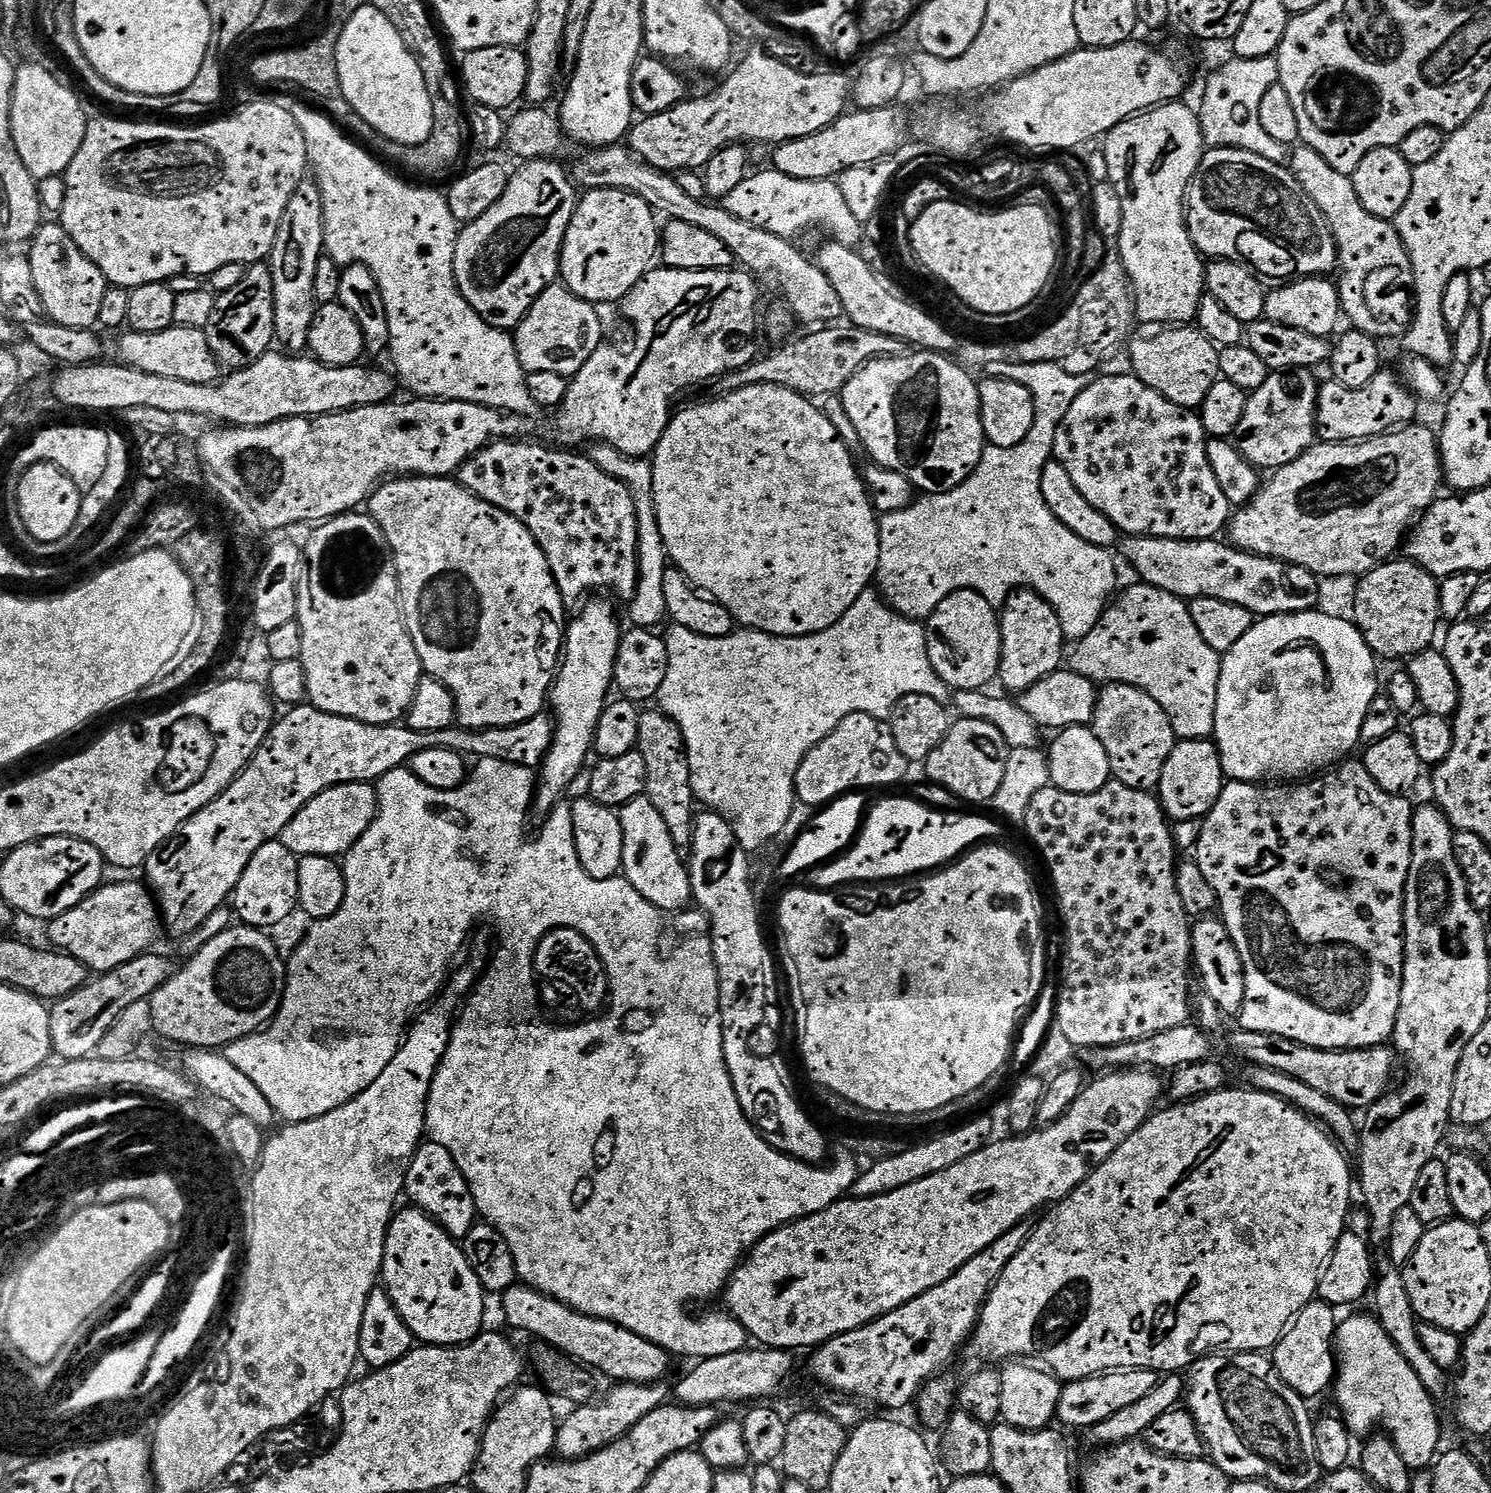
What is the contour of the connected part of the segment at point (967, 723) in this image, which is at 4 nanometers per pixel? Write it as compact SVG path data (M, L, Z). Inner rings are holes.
M957 719L949 727L946 738L930 754L930 758L923 761L924 772L940 788L969 800L972 804L987 805L998 793L1002 778L1006 775L1006 764L1010 751L1006 738L1002 738L995 726L985 720Z

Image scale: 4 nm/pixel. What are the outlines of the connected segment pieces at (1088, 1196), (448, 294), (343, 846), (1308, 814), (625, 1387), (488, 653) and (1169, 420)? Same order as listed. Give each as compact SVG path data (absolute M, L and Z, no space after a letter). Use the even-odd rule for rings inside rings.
M1225 1086L1218 1092L1207 1092L1205 1096L1200 1096L1197 1100L1176 1102L1171 1105L1173 1108L1161 1107L1159 1110L1153 1111L1148 1120L1138 1130L1134 1130L1134 1134L1130 1134L1130 1138L1126 1138L1126 1142L1122 1142L1122 1146L1118 1146L1118 1150L1114 1150L1114 1154L1110 1154L1110 1158L1106 1158L1106 1162L1102 1162L1095 1168L1065 1200L1059 1201L1051 1209L1053 1212L1040 1225L1037 1223L1033 1227L1032 1234L1024 1241L1022 1250L1018 1250L1018 1254L1014 1254L1014 1258L1010 1258L1010 1266L1006 1266L1006 1270L1002 1270L998 1282L993 1286L992 1293L989 1294L988 1300L984 1304L984 1309L980 1312L980 1321L976 1323L976 1331L970 1337L970 1348L972 1344L973 1350L984 1359L981 1361L1000 1362L996 1360L1004 1360L1003 1362L1012 1362L1017 1358L1035 1358L1053 1376L1057 1376L1060 1381L1071 1382L1081 1380L1087 1376L1099 1376L1101 1372L1130 1368L1151 1368L1157 1374L1180 1374L1191 1369L1197 1360L1203 1360L1206 1356L1231 1354L1233 1352L1264 1354L1275 1349L1276 1343L1283 1338L1285 1330L1295 1320L1297 1314L1307 1304L1317 1299L1320 1274L1323 1272L1338 1238L1346 1230L1347 1224L1344 1223L1348 1220L1348 1207L1352 1204L1352 1192L1354 1196L1354 1168L1353 1165L1352 1168L1348 1165L1348 1160L1344 1157L1347 1156L1345 1149L1336 1143L1328 1129L1319 1120L1307 1116L1305 1112L1295 1108L1293 1104L1288 1104L1282 1098L1278 1098L1269 1092L1258 1092L1248 1086L1243 1086L1244 1088L1232 1087Z
M341 132L336 136L336 152L308 155L324 203L323 251L339 266L364 264L370 274L378 278L382 302L386 302L386 318L390 322L390 357L395 375L416 398L474 402L514 416L535 417L538 407L530 396L515 339L505 329L486 323L458 290L454 274L458 225L454 214L450 214L447 195L399 180L383 168L384 164L367 147L352 140Z
M339 784L315 796L279 834L282 846L294 855L343 857L366 834L374 822L378 798L375 787L367 784Z
M1341 762L1335 765L1334 770L1325 771L1315 778L1305 779L1303 782L1280 782L1275 786L1259 784L1245 784L1243 780L1234 780L1225 783L1218 802L1208 811L1199 825L1200 837L1196 840L1196 853L1194 859L1206 877L1206 882L1214 886L1214 894L1218 894L1218 916L1224 921L1226 930L1242 958L1242 966L1245 970L1246 992L1244 1008L1238 1015L1239 1027L1245 1032L1257 1032L1258 1034L1274 1034L1278 1038L1290 1038L1290 1042L1300 1042L1302 1046L1312 1046L1318 1050L1350 1050L1351 1048L1379 1048L1387 1045L1392 1040L1392 1031L1398 1018L1398 1006L1402 994L1402 978L1404 977L1404 891L1406 890L1406 878L1410 874L1410 858L1412 857L1412 814L1414 804L1408 801L1407 795L1391 796L1370 774L1364 769L1363 763L1348 764Z
M667 1383L658 1384L616 1384L605 1394L600 1401L589 1402L571 1410L568 1417L559 1421L556 1430L556 1447L554 1449L557 1457L565 1460L580 1460L589 1456L591 1452L602 1450L613 1444L615 1440L621 1440L629 1430L650 1410L659 1408L670 1396L670 1388Z
M406 476L389 479L381 483L380 487L368 497L366 508L376 519L378 526L382 526L382 534L386 534L386 542L390 542L392 547L400 583L400 605L404 611L408 633L418 650L420 667L427 675L445 684L450 694L454 694L459 727L501 728L521 724L541 715L549 703L552 681L556 678L564 650L566 601L554 582L550 562L546 562L546 554L542 554L532 531L522 522L518 522L518 518L514 518L508 512L503 512L501 508L495 508L490 502L478 498L473 492L467 492L455 479L438 476Z
M1127 375L1104 376L1101 380L1093 379L1084 387L1082 394L1078 394L1078 398L1074 398L1074 406L1070 406L1066 418L1062 418L1062 426L1058 426L1055 459L1059 460L1062 466L1066 466L1066 474L1070 474L1070 479L1074 482L1074 486L1078 486L1082 498L1086 498L1086 502L1090 502L1090 506L1094 506L1094 510L1106 514L1106 518L1110 518L1110 522L1121 533L1128 536L1157 536L1171 540L1210 540L1219 537L1221 535L1219 532L1223 528L1225 531L1229 527L1230 505L1226 494L1222 494L1222 486L1218 486L1218 478L1214 478L1214 470L1210 470L1210 458L1208 457L1210 437L1204 431L1199 415L1195 411L1162 398L1162 394L1158 394L1158 390L1150 390L1150 386L1142 383L1136 375Z

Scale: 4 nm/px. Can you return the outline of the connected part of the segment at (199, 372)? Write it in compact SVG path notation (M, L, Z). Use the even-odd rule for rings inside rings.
M173 326L155 332L154 334L146 334L145 332L125 331L124 337L120 340L120 356L119 359L125 364L129 364L132 368L138 370L146 370L146 374L162 374L166 378L178 378L178 382L198 382L199 384L214 384L221 379L222 368L218 363L215 354L210 350L210 346L204 337L203 327L188 328L181 326Z

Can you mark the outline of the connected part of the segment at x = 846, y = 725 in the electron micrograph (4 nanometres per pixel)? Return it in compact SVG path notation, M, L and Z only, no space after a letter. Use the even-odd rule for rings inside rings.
M850 714L833 730L798 766L796 799L801 805L809 804L813 810L827 806L847 793L866 788L884 788L896 784L910 768L910 762L898 750L891 727L870 714Z

